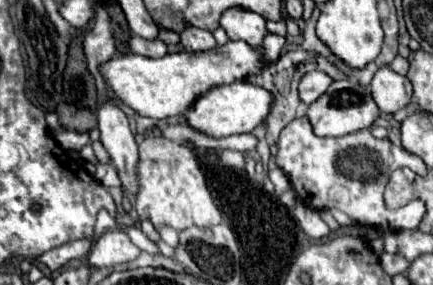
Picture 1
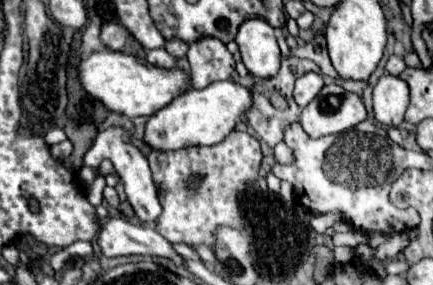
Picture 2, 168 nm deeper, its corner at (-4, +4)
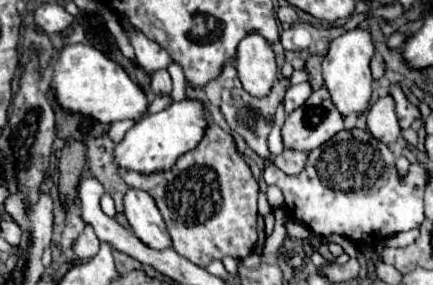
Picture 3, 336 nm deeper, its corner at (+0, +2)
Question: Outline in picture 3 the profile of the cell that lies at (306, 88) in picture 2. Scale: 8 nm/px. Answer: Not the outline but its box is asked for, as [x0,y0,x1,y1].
[285,82,311,112]

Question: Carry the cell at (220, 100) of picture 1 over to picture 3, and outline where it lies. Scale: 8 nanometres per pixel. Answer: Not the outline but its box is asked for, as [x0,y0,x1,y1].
[113,98,209,174]

